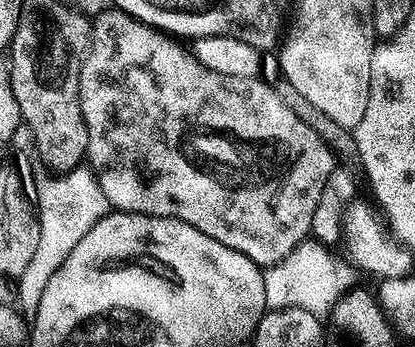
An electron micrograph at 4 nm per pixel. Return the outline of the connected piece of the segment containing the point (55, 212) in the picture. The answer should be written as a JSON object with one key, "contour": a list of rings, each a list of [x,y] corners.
{"contour":[[[83,165],[50,177],[46,184],[38,191],[36,197],[36,210],[39,221],[39,245],[36,253],[16,278],[17,306],[23,320],[32,321],[36,317],[36,309],[40,309],[40,297],[44,297],[44,288],[48,281],[52,281],[52,273],[68,261],[68,253],[76,249],[76,245],[84,238],[84,233],[96,225],[111,210],[110,203],[94,178],[94,172],[89,166]]]}

